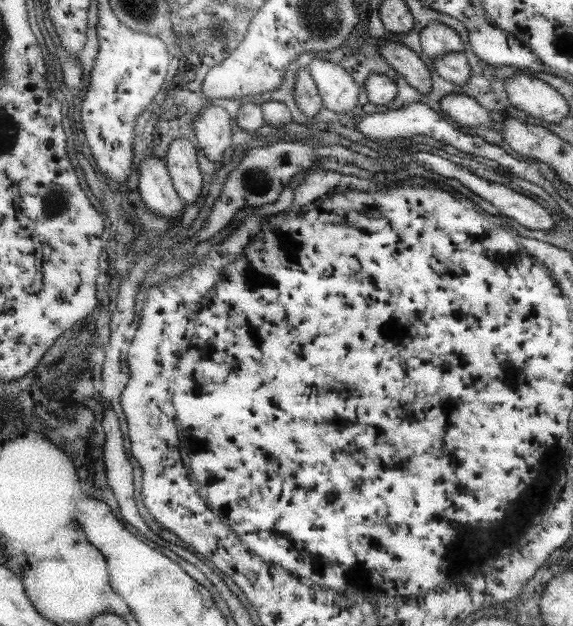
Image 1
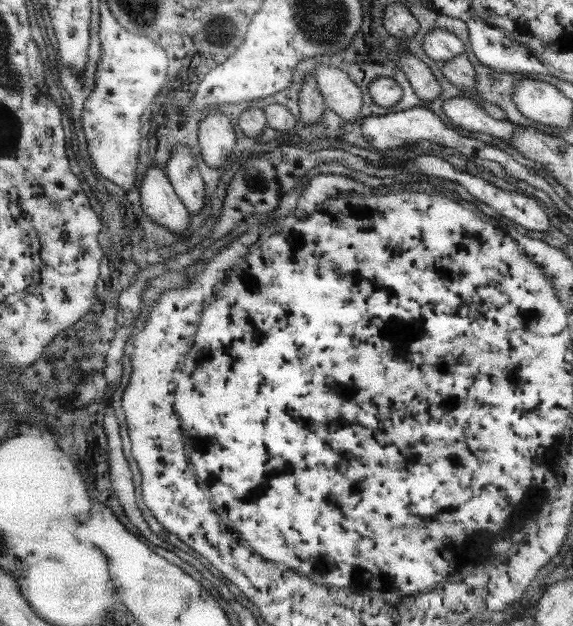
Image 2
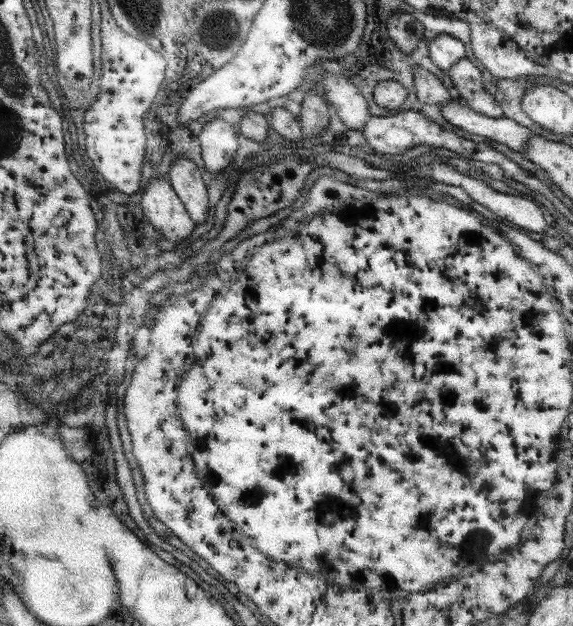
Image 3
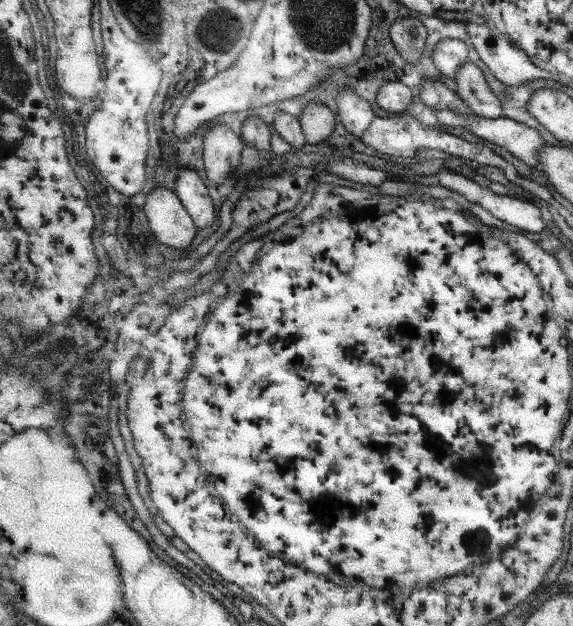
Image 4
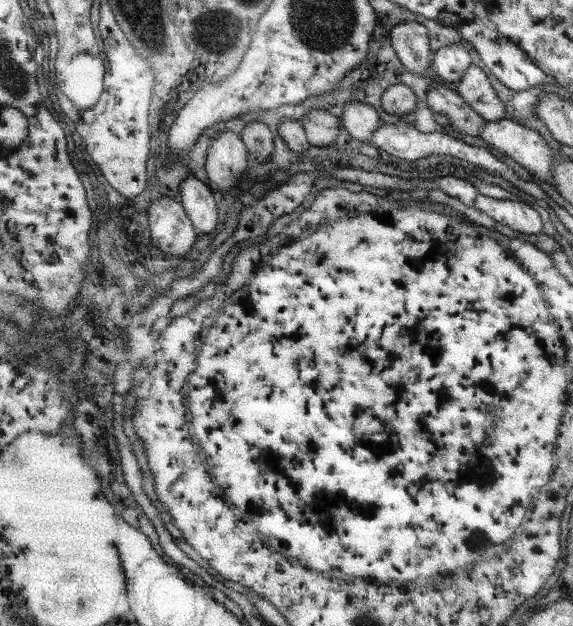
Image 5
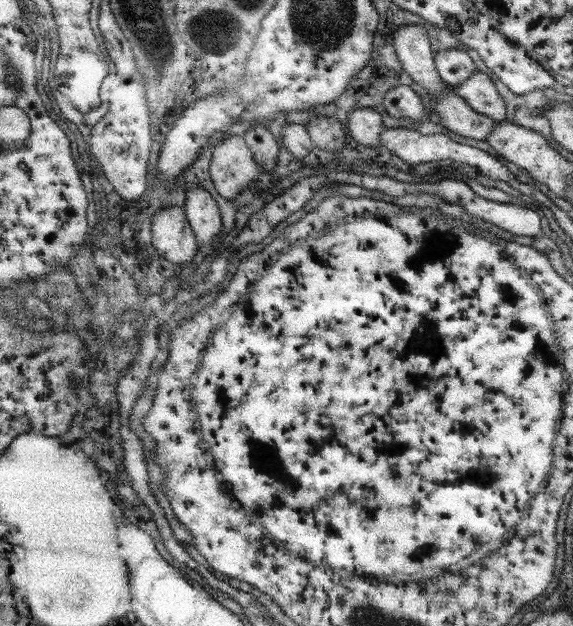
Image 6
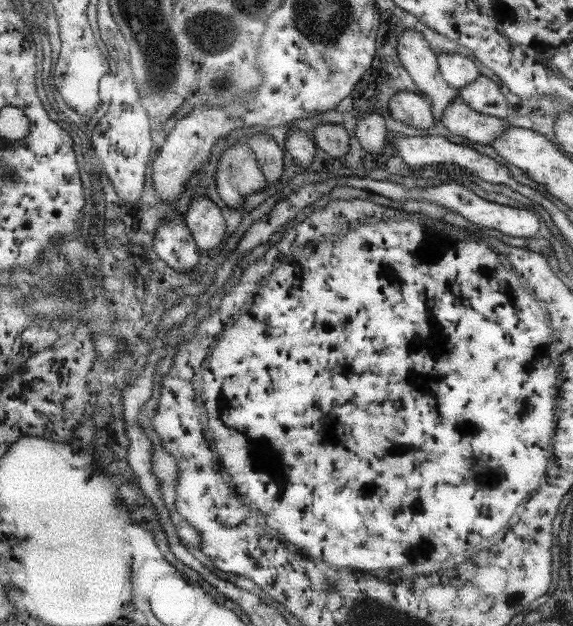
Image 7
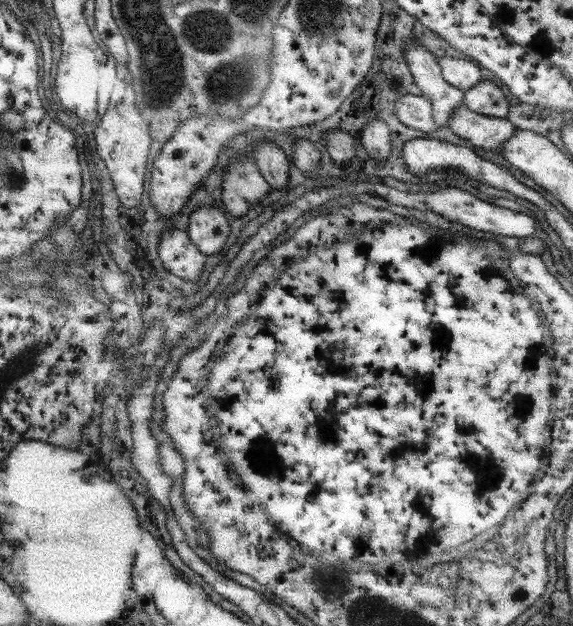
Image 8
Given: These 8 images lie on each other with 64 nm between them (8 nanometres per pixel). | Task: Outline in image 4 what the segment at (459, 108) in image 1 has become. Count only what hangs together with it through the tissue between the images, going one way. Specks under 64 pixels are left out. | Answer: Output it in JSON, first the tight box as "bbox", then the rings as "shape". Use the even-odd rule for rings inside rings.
{"bbox":[439,110,545,168],"shape":[[[439,110],[440,126],[458,126],[469,129],[472,134],[488,140],[493,146],[506,148],[524,164],[538,168],[538,152],[545,140],[536,129],[502,116],[496,119],[484,118],[474,114],[458,114],[456,110]]]}

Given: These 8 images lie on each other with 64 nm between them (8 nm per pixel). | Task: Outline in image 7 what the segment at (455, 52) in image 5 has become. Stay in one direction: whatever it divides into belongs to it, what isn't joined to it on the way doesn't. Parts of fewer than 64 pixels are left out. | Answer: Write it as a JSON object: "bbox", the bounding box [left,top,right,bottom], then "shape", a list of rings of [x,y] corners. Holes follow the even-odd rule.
{"bbox":[437,54,479,89],"shape":[[[437,54],[438,66],[444,80],[460,89],[478,78],[479,70],[474,62],[461,54]]]}

